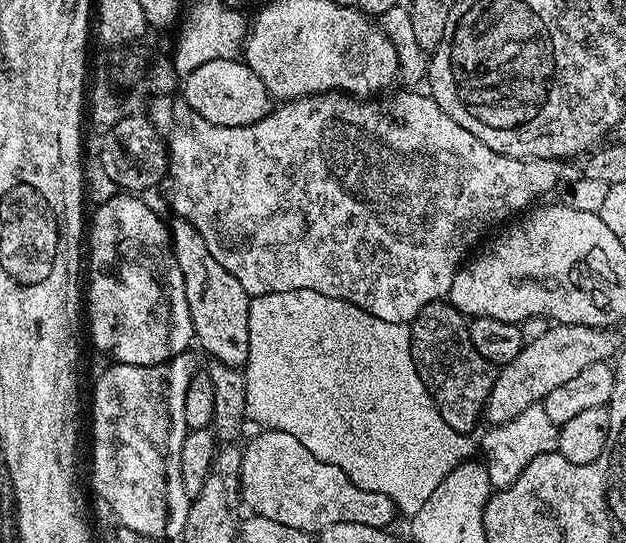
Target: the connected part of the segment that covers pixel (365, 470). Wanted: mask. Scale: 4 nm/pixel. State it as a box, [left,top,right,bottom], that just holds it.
[244,290,476,517]

